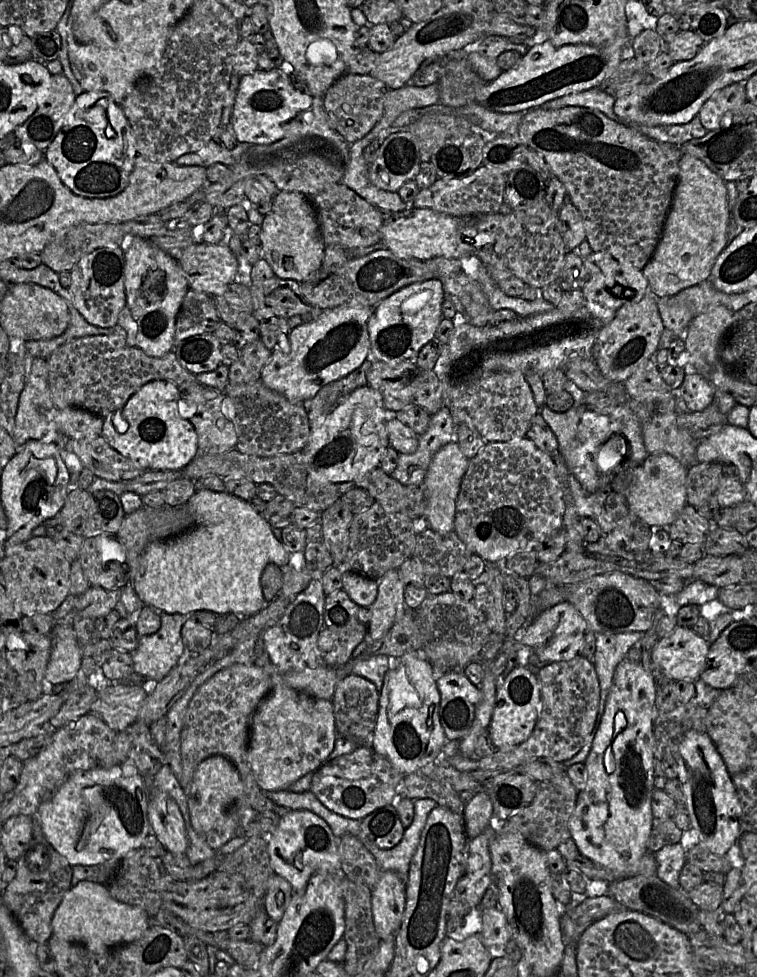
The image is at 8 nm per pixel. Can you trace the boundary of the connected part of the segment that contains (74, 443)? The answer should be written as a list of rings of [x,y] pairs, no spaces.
[[[102,436],[84,440],[69,439],[65,449],[79,457],[83,468],[105,480],[127,481],[146,471],[137,468],[128,458],[113,449]]]

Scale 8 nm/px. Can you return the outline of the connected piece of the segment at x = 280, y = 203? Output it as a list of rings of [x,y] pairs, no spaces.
[[[278,191],[261,225],[261,247],[261,258],[269,263],[275,276],[299,283],[311,279],[321,269],[326,245],[310,198],[300,192]]]

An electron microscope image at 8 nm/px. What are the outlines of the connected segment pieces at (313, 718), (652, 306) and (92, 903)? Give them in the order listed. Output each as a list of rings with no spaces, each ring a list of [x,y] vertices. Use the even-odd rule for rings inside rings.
[[[284,684],[276,685],[258,705],[249,725],[248,762],[259,788],[264,792],[285,790],[308,772],[315,772],[328,762],[336,739],[332,700],[316,699]]]
[[[649,292],[636,303],[627,303],[616,311],[610,323],[604,327],[597,341],[595,363],[612,383],[624,383],[658,349],[669,349],[678,340],[671,331],[665,330],[657,305],[657,299]]]
[[[83,880],[65,893],[55,910],[51,925],[52,934],[59,939],[82,944],[91,952],[102,955],[142,937],[150,927],[150,919],[142,908],[115,900],[106,885]]]

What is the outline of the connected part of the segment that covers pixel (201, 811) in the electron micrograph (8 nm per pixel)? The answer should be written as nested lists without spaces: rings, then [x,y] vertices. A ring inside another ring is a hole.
[[[215,755],[200,762],[195,770],[188,795],[190,819],[196,833],[206,837],[216,822],[243,792],[244,784],[236,767],[228,758]]]

